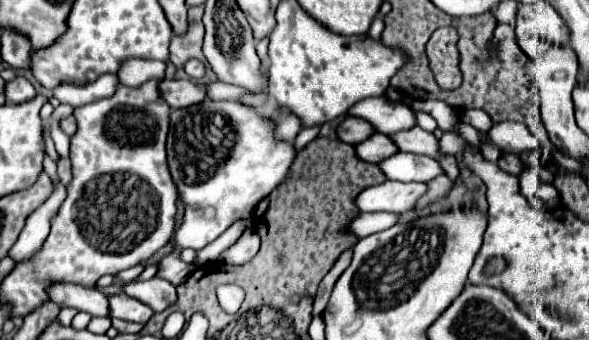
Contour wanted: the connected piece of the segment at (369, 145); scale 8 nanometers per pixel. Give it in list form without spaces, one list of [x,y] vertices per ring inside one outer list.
[[[372,135],[370,139],[366,139],[364,143],[356,145],[356,153],[360,159],[368,161],[368,163],[380,163],[392,155],[396,155],[396,143],[392,143],[392,139],[388,139],[388,135]]]

